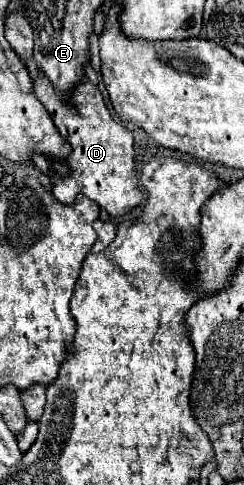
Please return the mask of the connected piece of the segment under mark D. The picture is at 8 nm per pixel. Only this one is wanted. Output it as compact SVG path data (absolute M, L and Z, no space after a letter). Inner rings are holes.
M44 75L34 81L34 93L38 101L48 109L60 135L64 135L64 139L72 145L72 153L66 159L72 175L66 179L52 179L54 197L64 205L72 205L76 195L86 195L102 209L106 209L110 217L122 217L138 207L144 195L140 191L136 173L134 137L120 121L114 121L96 85L92 85L88 79L80 83L80 89L72 93L74 109L64 107L64 101L60 101L60 95L56 93L56 89L52 89L52 85L48 85Z

